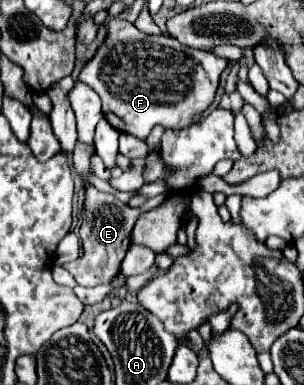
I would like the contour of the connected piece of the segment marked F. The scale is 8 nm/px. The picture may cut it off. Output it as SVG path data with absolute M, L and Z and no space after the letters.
M109 17L105 21L105 29L105 41L101 43L93 59L85 63L85 67L79 73L79 79L97 91L97 95L103 101L103 115L117 131L135 135L139 139L147 139L149 131L155 125L173 129L191 127L195 115L203 113L213 103L219 85L219 75L225 71L227 59L217 57L209 51L185 47L177 39L167 35L141 33L133 23L115 17Z

